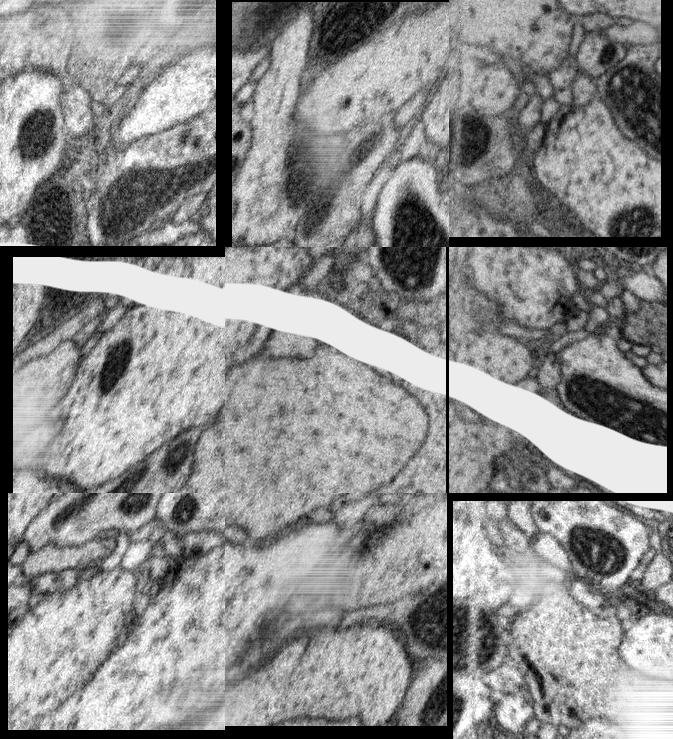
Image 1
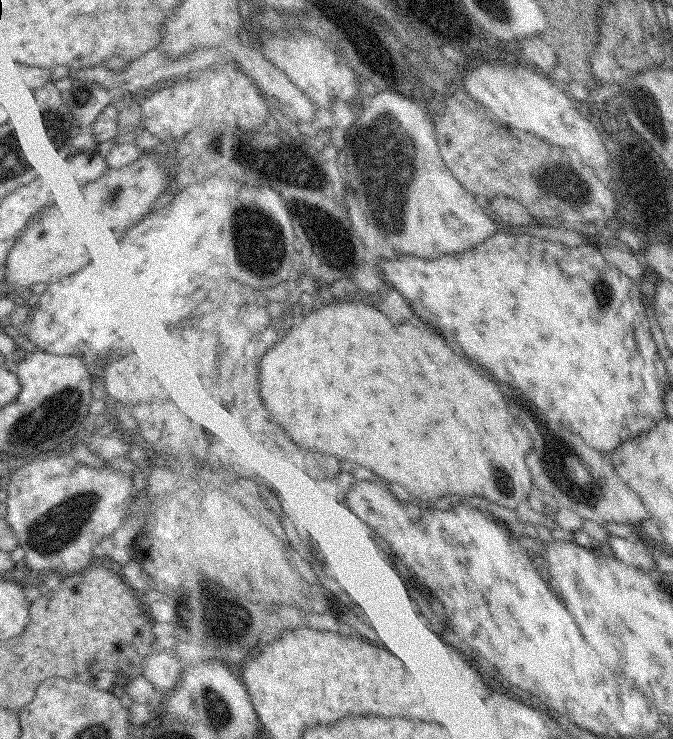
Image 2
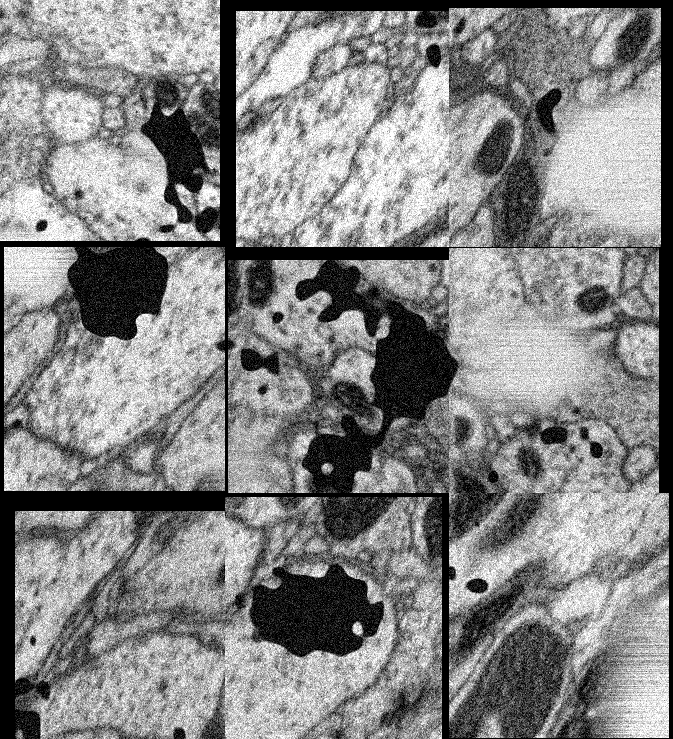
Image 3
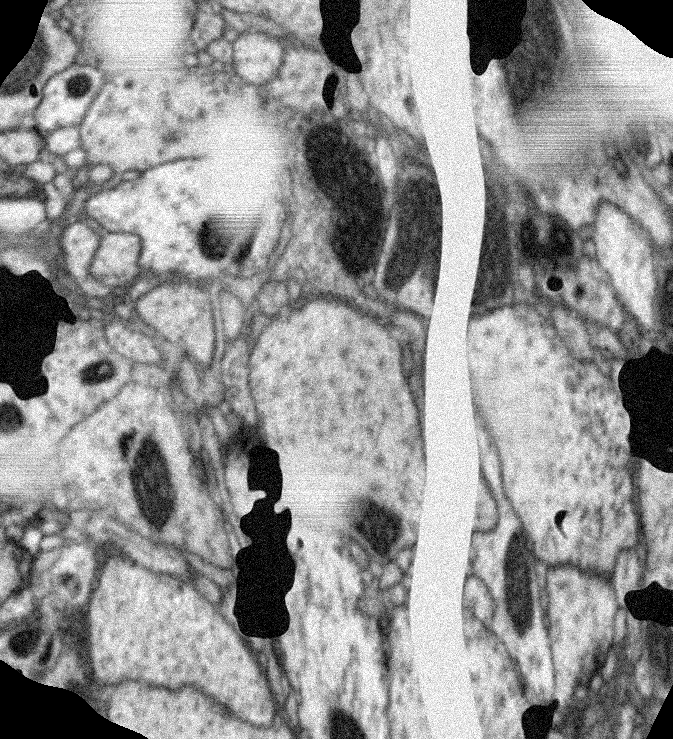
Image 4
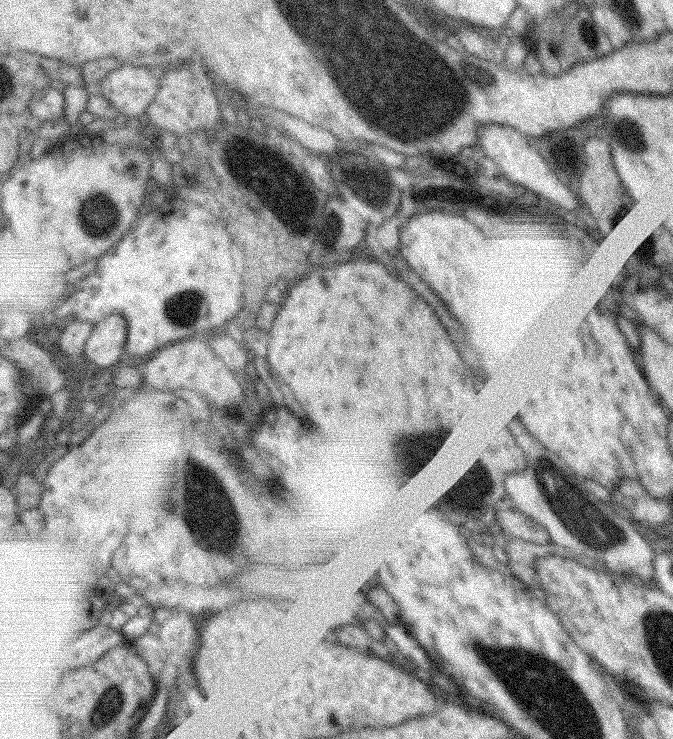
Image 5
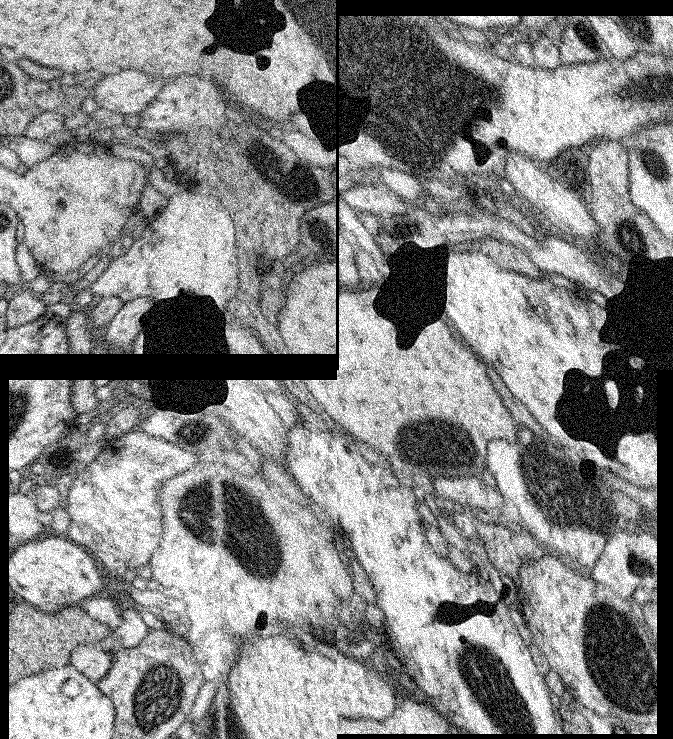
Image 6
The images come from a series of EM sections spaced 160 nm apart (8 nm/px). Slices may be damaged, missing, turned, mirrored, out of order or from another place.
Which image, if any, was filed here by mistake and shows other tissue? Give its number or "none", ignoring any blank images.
none

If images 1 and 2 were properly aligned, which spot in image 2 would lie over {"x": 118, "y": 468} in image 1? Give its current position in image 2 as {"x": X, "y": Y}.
{"x": 575, "y": 429}

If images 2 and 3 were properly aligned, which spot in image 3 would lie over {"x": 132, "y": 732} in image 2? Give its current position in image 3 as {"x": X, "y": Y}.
{"x": 512, "y": 476}

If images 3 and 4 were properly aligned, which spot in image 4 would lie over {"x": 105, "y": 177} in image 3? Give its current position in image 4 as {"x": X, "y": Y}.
{"x": 206, "y": 105}

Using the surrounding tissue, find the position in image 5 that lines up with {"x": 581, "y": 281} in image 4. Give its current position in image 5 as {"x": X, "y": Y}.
{"x": 474, "y": 180}

